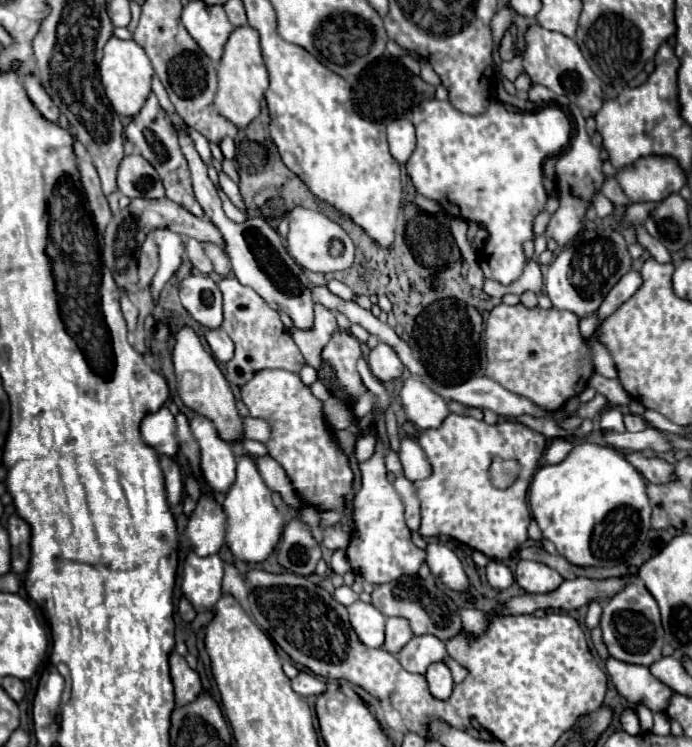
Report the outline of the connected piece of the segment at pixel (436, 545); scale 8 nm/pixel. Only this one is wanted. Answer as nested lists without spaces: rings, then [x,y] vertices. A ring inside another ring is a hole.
[[[429,541],[427,545],[427,565],[435,577],[439,577],[449,589],[465,591],[469,587],[469,579],[463,571],[459,557],[443,543]]]

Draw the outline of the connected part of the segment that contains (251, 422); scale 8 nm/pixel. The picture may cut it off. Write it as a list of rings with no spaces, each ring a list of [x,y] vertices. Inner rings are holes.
[[[243,417],[243,437],[245,439],[253,439],[253,441],[261,441],[265,443],[269,439],[269,423],[263,419],[253,419],[253,417]]]

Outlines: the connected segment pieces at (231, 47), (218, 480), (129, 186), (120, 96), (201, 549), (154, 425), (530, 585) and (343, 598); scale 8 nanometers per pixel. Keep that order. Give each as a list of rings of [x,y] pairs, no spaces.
[[[245,25],[237,27],[231,33],[221,63],[217,67],[217,77],[219,77],[219,89],[215,97],[217,113],[231,121],[237,129],[245,129],[261,113],[261,99],[265,89],[269,87],[269,75],[259,47],[259,33],[255,29]]]
[[[207,417],[191,419],[191,431],[201,447],[201,473],[215,493],[227,493],[235,481],[235,455]]]
[[[129,155],[121,161],[117,173],[117,189],[129,199],[161,199],[165,195],[159,173],[141,155]]]
[[[111,37],[103,49],[103,59],[99,67],[101,67],[101,83],[105,89],[105,95],[111,107],[115,109],[115,113],[119,113],[121,117],[133,117],[135,113],[139,113],[139,109],[143,107],[143,103],[151,93],[151,79],[155,73],[143,47],[139,47],[133,39],[123,41],[123,39]]]
[[[201,495],[195,511],[191,513],[187,537],[199,557],[213,555],[221,549],[225,539],[225,513],[209,495]]]
[[[161,407],[143,419],[141,435],[143,441],[157,451],[157,455],[167,455],[171,459],[175,457],[179,441],[175,433],[175,419],[167,407]]]
[[[519,561],[515,579],[527,593],[551,593],[563,583],[563,577],[555,569],[537,561]]]
[[[343,585],[343,587],[337,587],[337,589],[335,589],[335,599],[337,599],[339,603],[343,603],[343,605],[351,605],[351,603],[355,603],[355,601],[359,599],[359,595],[357,595],[351,587]]]

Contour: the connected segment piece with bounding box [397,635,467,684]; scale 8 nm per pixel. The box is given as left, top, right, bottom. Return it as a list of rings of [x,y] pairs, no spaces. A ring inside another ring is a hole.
[[[421,635],[421,637],[413,637],[399,653],[397,659],[401,663],[401,667],[409,673],[419,673],[425,675],[427,665],[431,663],[444,661],[450,668],[453,680],[456,684],[461,683],[467,677],[467,669],[461,667],[456,661],[447,655],[445,643],[439,641],[433,635]]]

